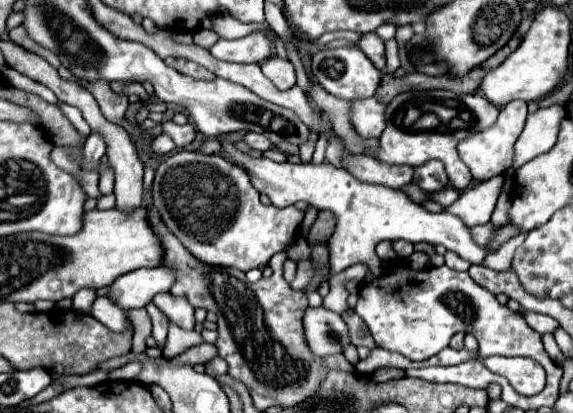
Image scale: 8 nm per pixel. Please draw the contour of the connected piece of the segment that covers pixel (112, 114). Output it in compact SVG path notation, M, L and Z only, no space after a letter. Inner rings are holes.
M107 81L89 83L89 91L97 99L97 103L101 107L101 113L109 121L113 121L115 125L121 125L123 117L125 117L125 111L127 111L127 97L111 91L111 87L107 85Z

